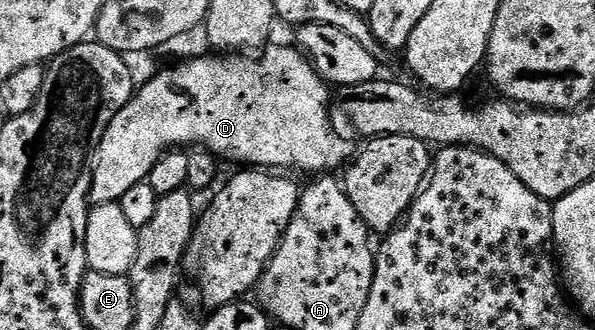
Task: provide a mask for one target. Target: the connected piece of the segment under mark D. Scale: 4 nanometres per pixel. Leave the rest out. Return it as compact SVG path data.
M270 45L260 56L242 56L240 53L233 52L228 56L213 56L217 58L193 58L190 62L181 62L178 66L173 66L170 70L165 70L162 74L155 75L150 82L145 82L142 86L140 83L139 89L134 93L130 102L117 113L115 120L111 120L111 124L99 144L95 161L93 162L93 187L89 193L90 203L93 206L102 206L108 202L120 202L123 192L127 192L130 188L135 188L135 184L148 179L151 168L155 168L155 164L160 160L162 154L178 148L204 148L208 153L217 155L218 159L226 160L225 158L230 158L233 162L245 162L241 164L249 168L276 168L281 172L289 172L289 169L294 166L297 170L306 170L307 173L313 174L309 176L321 176L326 172L337 172L333 171L337 169L340 171L354 157L355 149L353 150L352 144L347 139L340 138L340 136L345 136L338 133L335 126L335 131L333 131L333 126L329 123L329 110L331 114L331 102L329 106L330 83L321 77L313 63L305 57L304 53L296 45L272 46Z

